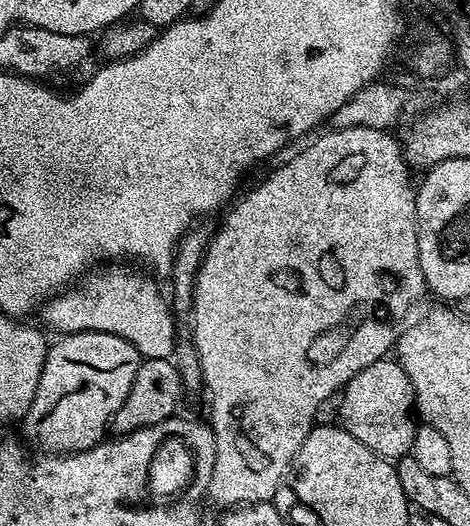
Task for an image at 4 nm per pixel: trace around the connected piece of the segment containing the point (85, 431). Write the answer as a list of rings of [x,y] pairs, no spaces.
[[[75,332],[56,339],[58,342],[45,351],[43,372],[39,376],[39,388],[35,388],[35,400],[25,414],[23,425],[25,434],[45,452],[72,452],[86,450],[97,445],[106,437],[105,429],[110,429],[113,416],[123,408],[123,400],[131,392],[131,384],[139,372],[142,356],[123,336],[107,332]]]

